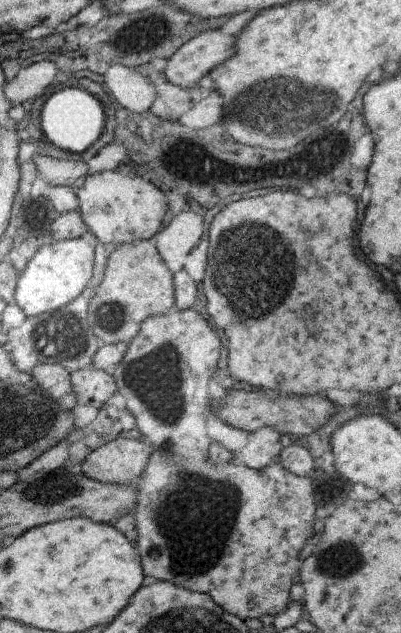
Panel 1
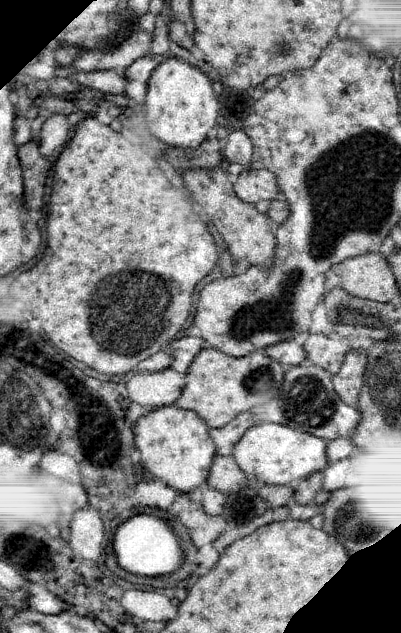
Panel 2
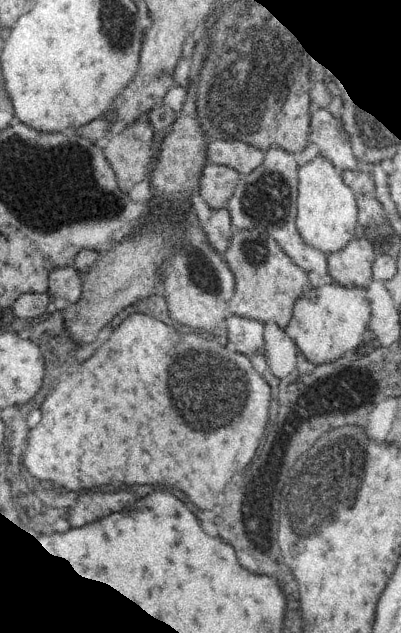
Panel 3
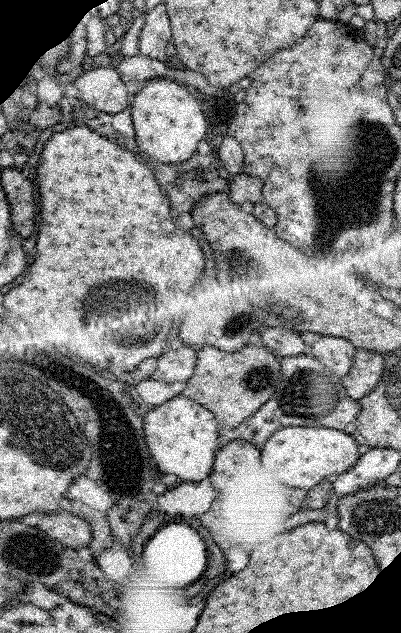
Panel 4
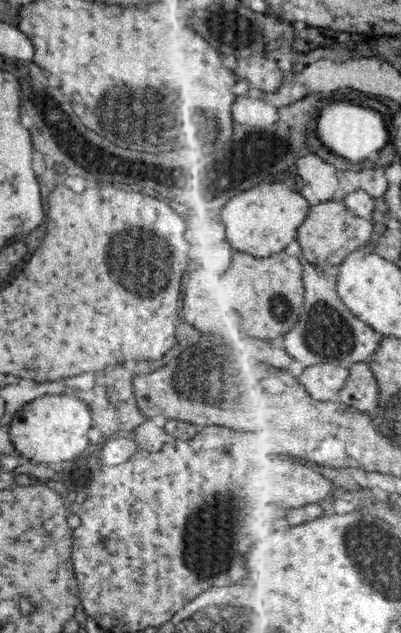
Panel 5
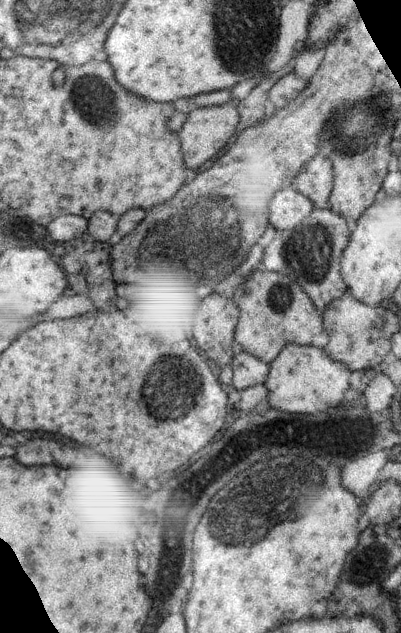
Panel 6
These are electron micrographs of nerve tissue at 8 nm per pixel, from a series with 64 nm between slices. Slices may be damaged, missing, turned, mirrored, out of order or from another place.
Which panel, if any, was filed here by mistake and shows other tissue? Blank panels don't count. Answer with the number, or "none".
none

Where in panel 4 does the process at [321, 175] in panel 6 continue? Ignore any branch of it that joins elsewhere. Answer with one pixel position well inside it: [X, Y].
[369, 367]

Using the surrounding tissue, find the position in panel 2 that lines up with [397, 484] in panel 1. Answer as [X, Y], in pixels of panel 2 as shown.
[186, 59]

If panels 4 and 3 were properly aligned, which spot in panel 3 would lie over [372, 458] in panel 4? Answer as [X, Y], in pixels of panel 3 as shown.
[321, 134]

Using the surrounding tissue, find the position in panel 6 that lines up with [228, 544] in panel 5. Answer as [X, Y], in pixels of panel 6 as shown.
[112, 96]

